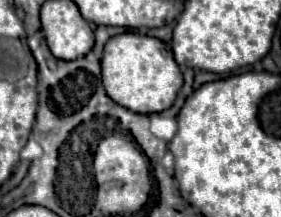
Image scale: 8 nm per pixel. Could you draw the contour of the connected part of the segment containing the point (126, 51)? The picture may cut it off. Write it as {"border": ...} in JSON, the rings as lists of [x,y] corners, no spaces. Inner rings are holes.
{"border":[[[122,33],[112,37],[104,47],[102,85],[108,97],[118,105],[132,113],[150,115],[172,107],[176,93],[182,87],[182,73],[174,61],[172,49],[160,39],[138,33]]]}

